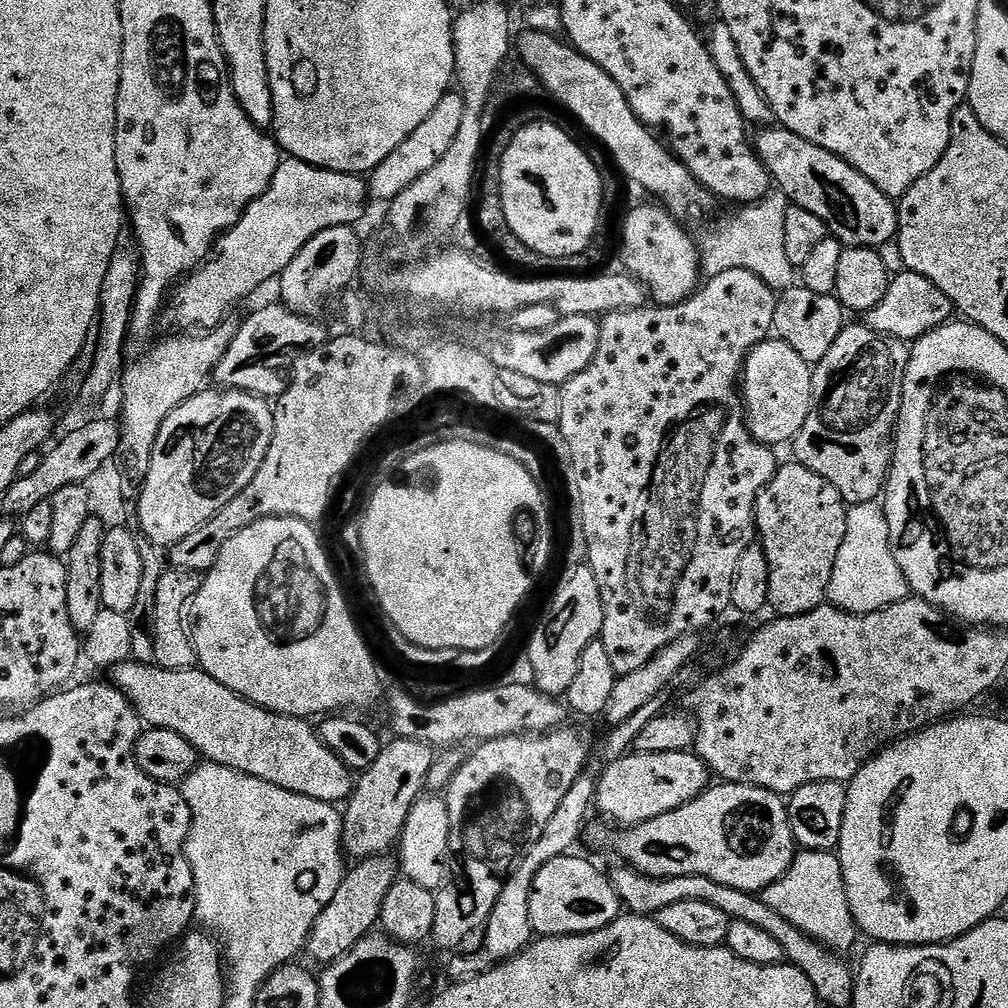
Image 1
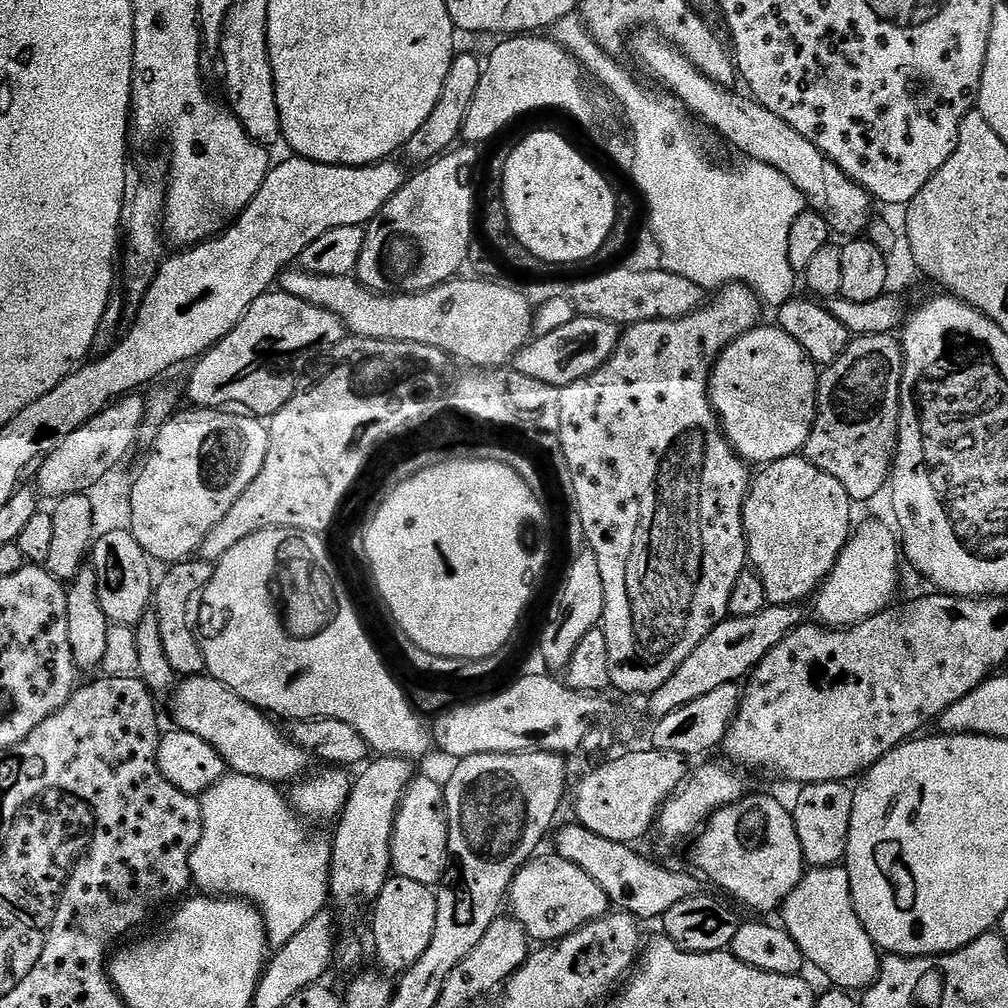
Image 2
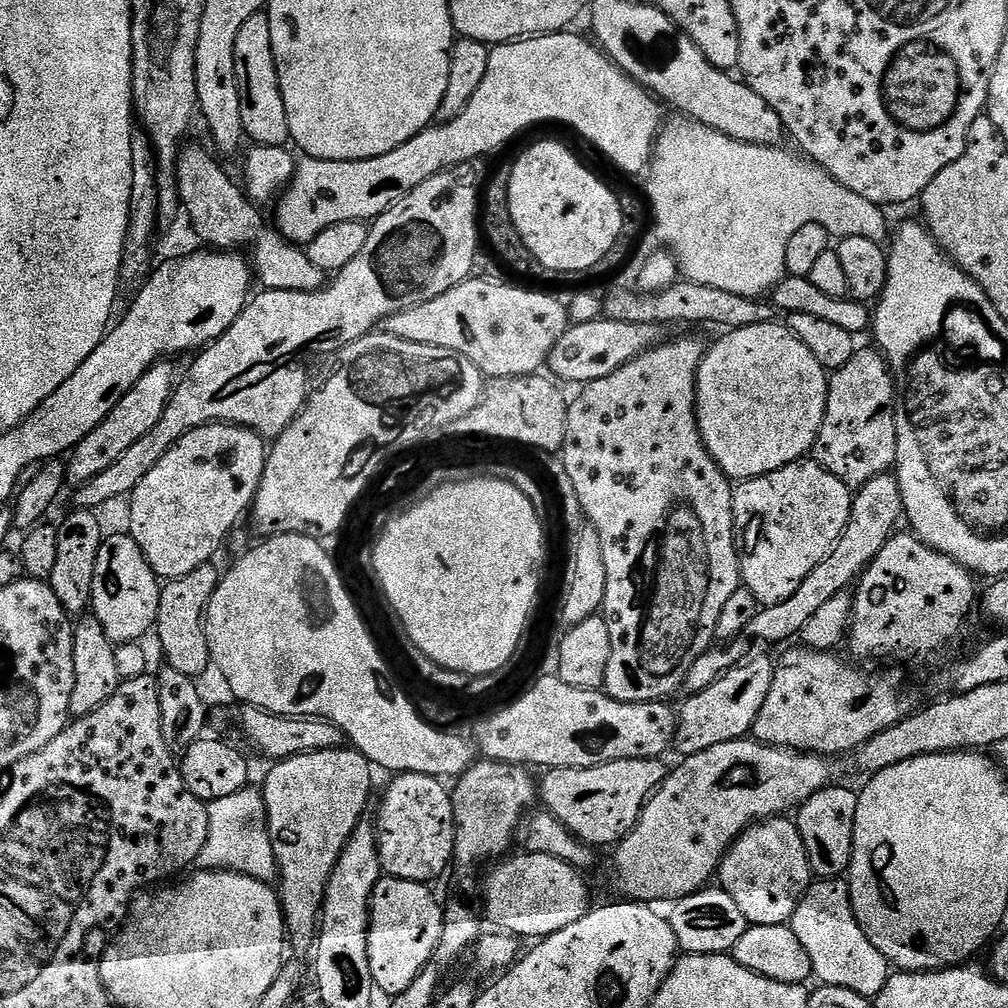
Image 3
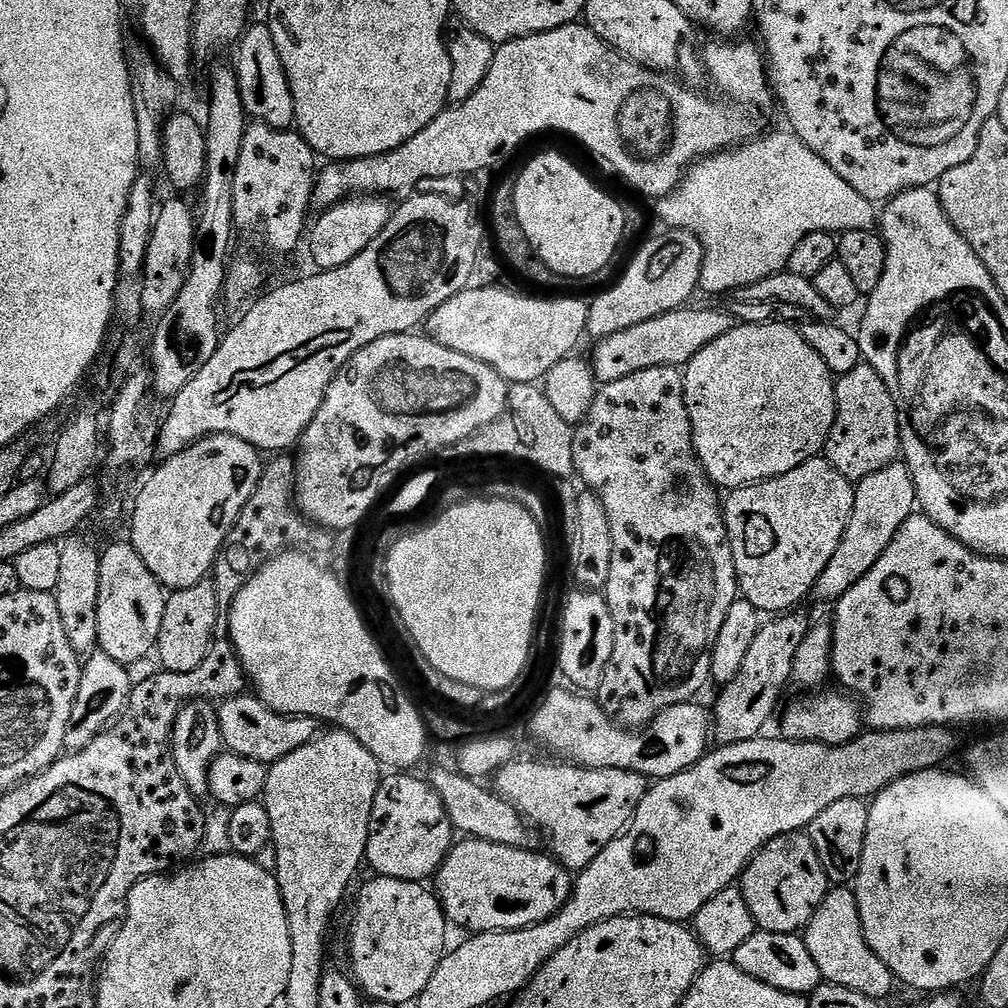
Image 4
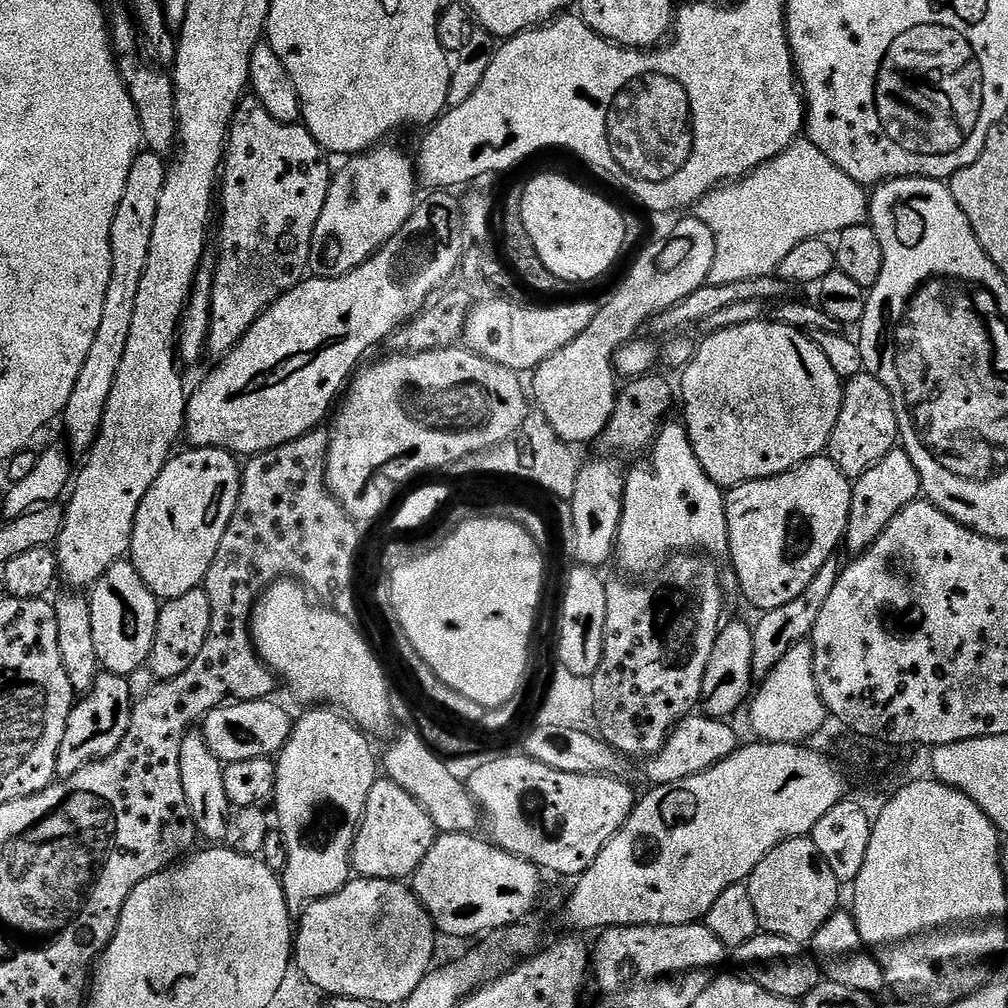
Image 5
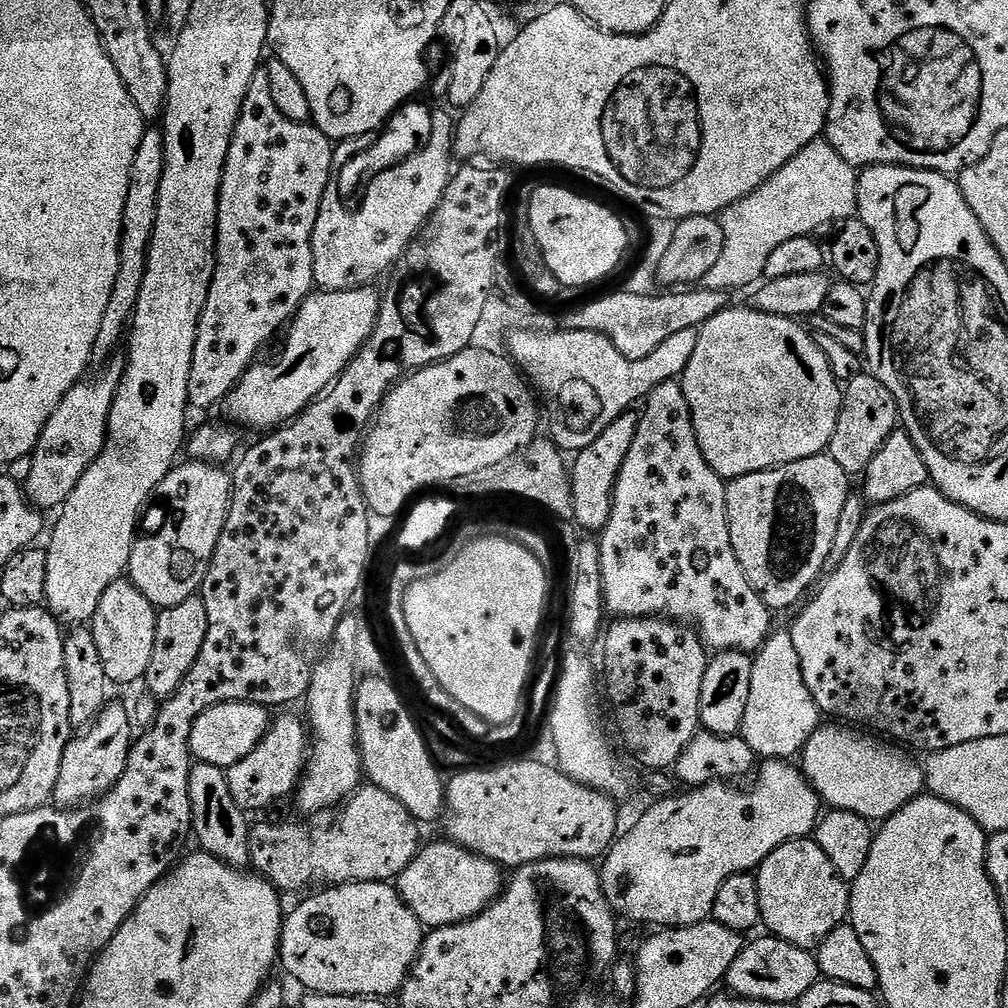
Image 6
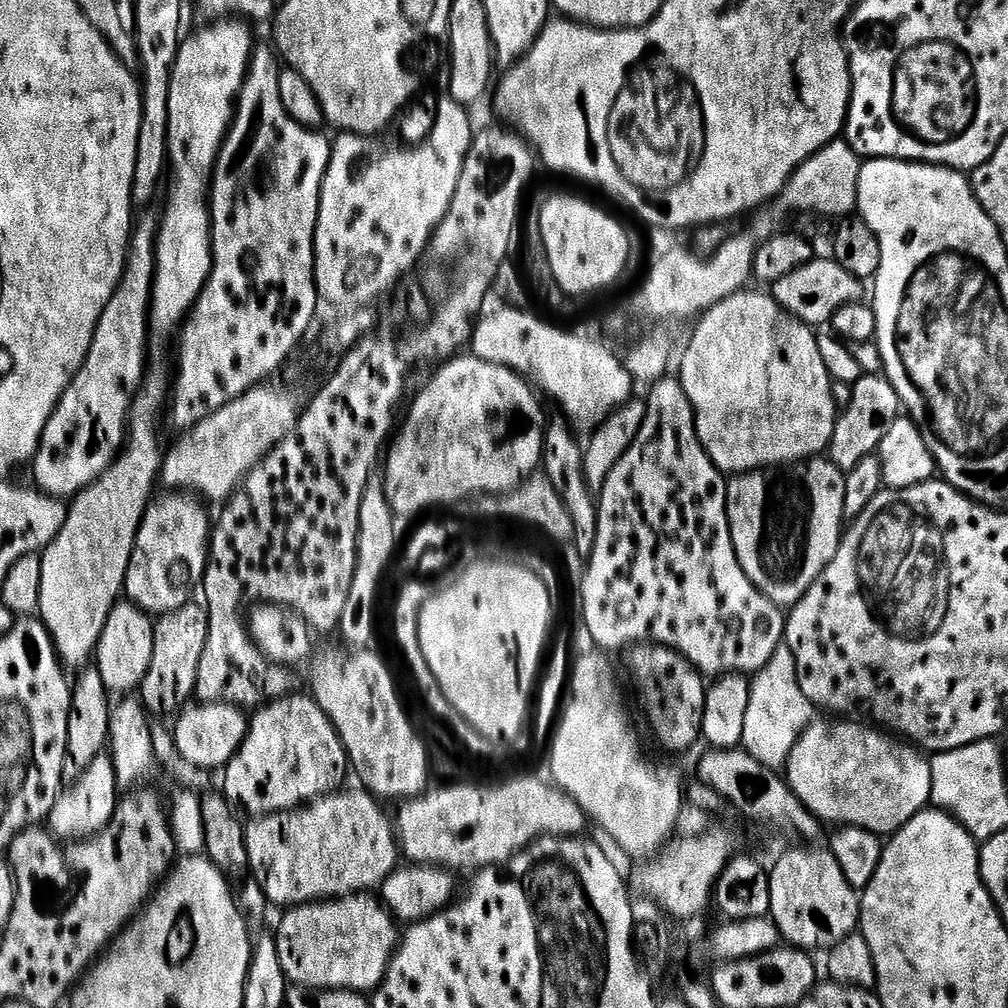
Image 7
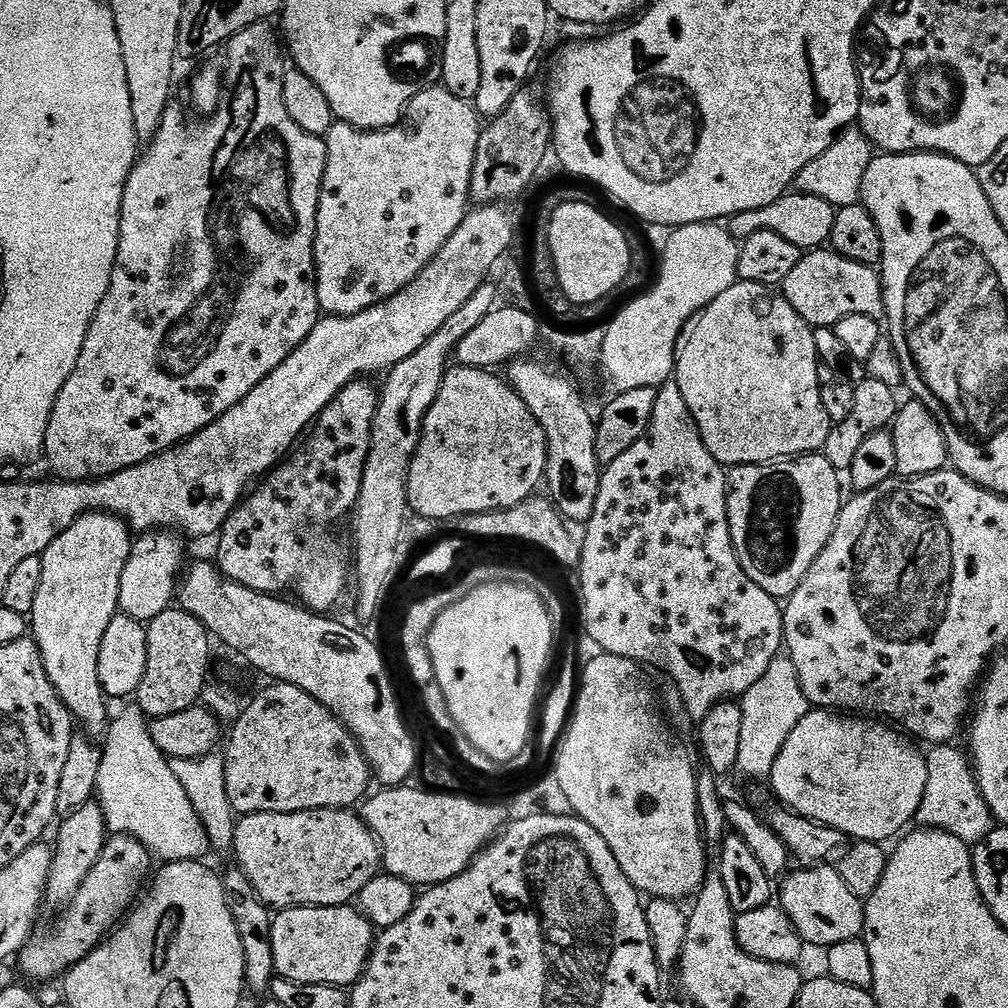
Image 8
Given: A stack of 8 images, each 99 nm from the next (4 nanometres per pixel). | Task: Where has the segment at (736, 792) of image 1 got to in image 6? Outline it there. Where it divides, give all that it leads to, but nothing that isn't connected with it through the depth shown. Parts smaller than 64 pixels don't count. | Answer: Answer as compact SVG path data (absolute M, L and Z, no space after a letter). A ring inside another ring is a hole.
M815 839L791 840L774 850L755 869L758 906L763 927L799 948L819 949L820 943L850 916L850 888L822 854Z

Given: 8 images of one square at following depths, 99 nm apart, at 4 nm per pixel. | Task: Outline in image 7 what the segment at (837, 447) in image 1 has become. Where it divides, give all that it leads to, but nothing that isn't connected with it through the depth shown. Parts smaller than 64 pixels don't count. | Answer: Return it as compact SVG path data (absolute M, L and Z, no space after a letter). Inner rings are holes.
M864 374L861 380L852 388L852 397L848 405L843 405L842 411L836 417L836 429L832 442L826 452L833 464L841 472L847 474L858 466L867 456L873 455L879 449L882 438L886 438L886 430L902 416L902 405L894 386L883 374Z

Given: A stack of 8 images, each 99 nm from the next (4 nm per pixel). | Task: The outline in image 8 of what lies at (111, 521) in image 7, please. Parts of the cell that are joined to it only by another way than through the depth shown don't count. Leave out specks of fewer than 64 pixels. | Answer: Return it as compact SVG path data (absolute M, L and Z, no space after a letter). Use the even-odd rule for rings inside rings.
M85 512L66 531L57 534L54 542L42 554L42 582L34 598L34 610L30 614L30 632L40 647L42 662L54 690L60 695L72 719L80 724L92 738L103 737L108 731L110 711L100 679L98 678L98 654L106 626L118 614L120 607L120 583L122 570L132 553L133 533L119 516L107 512Z

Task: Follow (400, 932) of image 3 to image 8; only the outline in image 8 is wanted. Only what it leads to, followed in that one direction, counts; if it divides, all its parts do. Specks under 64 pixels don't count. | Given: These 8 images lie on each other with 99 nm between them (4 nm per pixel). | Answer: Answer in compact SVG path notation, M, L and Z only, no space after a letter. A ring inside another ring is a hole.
M352 906L285 908L272 917L275 975L295 984L333 984L347 989L368 965L373 943L371 922Z

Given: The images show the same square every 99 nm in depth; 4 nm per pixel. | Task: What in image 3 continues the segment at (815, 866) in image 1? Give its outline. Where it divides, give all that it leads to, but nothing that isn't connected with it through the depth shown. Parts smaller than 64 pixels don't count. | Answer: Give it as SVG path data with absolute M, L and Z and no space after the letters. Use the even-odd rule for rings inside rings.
M820 878L813 883L812 887L803 898L800 899L798 910L794 910L790 921L792 933L802 942L806 954L810 954L812 974L821 985L842 990L854 990L854 994L875 998L883 990L890 975L890 965L878 950L874 950L874 942L862 934L858 922L854 918L852 899L848 893L848 885L840 878Z

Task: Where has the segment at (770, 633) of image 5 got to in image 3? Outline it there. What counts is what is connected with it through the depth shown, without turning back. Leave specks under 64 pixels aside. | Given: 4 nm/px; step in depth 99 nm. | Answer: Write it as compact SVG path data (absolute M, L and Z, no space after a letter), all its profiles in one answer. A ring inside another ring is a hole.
M754 656L719 676L706 690L688 696L684 705L679 705L675 751L680 751L684 756L696 756L699 752L710 750L710 746L743 740L751 733L758 714L769 697L776 673L774 660L768 656Z

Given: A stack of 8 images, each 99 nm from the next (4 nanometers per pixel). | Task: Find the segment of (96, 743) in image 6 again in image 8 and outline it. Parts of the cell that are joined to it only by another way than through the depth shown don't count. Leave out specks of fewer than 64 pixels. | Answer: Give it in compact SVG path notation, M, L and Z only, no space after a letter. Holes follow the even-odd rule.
M96 802L74 810L69 816L63 817L59 824L60 829L56 832L56 842L54 841L52 853L53 864L49 872L48 885L45 886L43 903L48 908L50 906L64 910L71 904L74 894L86 880L86 874L94 868L94 862L98 862L109 830L108 823L104 820L104 811Z

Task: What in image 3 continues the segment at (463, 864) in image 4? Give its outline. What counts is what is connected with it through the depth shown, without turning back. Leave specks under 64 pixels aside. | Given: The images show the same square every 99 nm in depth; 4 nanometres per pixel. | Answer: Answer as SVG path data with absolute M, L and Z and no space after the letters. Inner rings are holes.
M528 852L527 854L523 854L524 856L515 856L515 854L509 855L507 859L503 862L497 863L495 865L496 868L492 873L488 876L488 881L483 881L482 884L482 892L484 888L484 908L482 904L482 912L486 917L487 923L488 920L495 926L499 931L505 934L511 934L517 938L525 938L524 936L536 936L532 938L543 938L549 936L550 934L554 934L558 930L566 930L566 926L570 926L570 922L578 922L578 918L582 918L588 913L588 909L590 907L590 901L588 901L588 888L584 885L584 880L579 871L573 868L571 864L567 864L566 862L562 862L558 858L550 858L546 854L534 854L533 852Z

